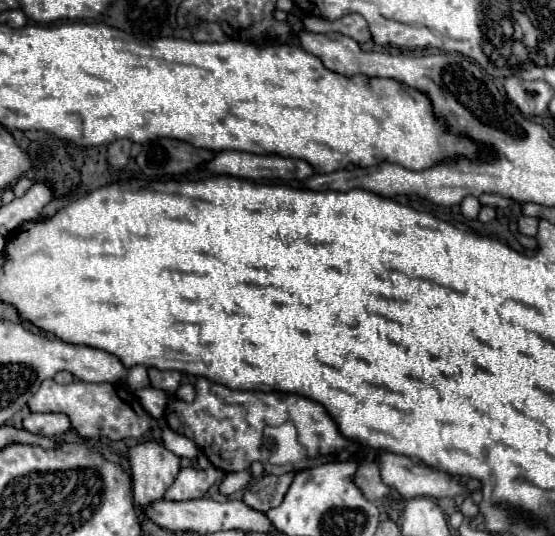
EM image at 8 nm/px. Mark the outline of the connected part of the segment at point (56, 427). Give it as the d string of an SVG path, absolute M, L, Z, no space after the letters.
M29 413L29 417L23 419L23 427L35 435L63 435L69 427L71 421L65 413Z

